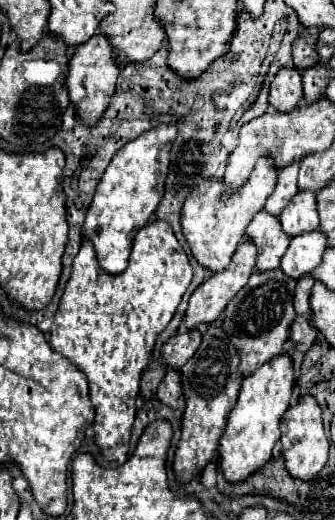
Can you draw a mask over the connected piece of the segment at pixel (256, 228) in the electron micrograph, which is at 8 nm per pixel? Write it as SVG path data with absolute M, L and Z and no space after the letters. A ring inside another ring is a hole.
M259 211L245 229L245 233L257 245L255 271L275 271L291 243L291 237L283 233L279 219L271 217L267 211Z

